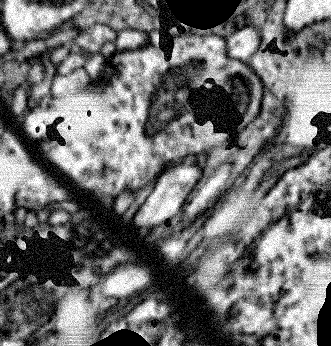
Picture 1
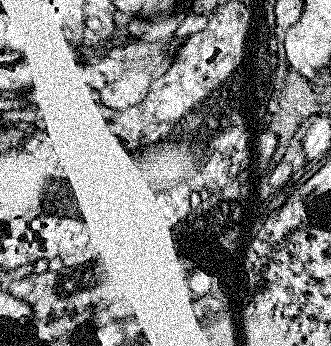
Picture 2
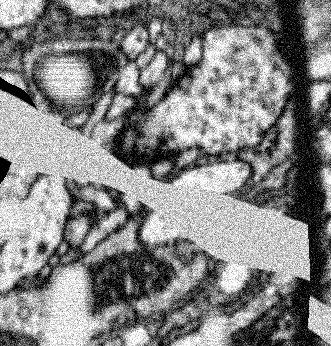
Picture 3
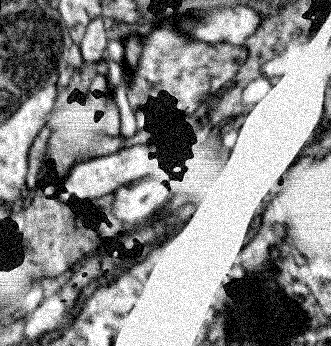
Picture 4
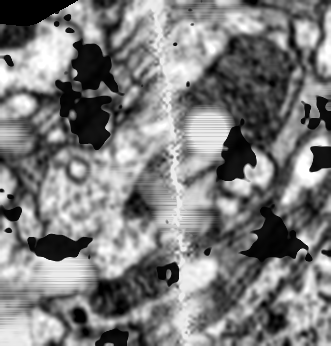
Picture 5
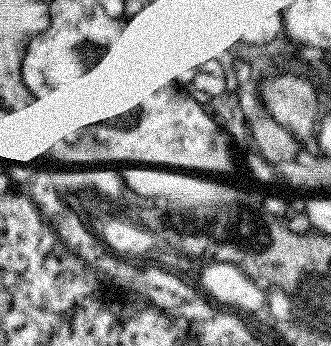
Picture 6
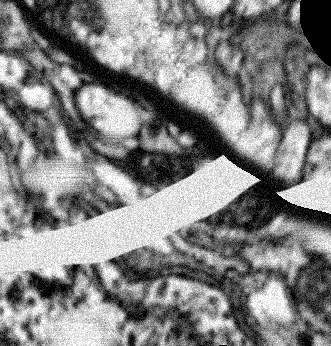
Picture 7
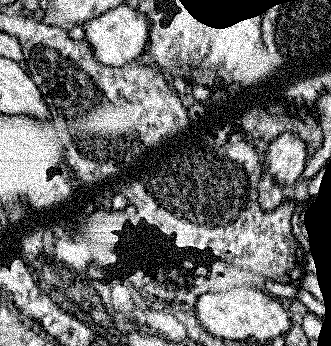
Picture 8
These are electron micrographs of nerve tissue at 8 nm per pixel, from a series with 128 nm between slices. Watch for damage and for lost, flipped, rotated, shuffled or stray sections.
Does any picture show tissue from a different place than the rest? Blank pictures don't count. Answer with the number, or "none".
none

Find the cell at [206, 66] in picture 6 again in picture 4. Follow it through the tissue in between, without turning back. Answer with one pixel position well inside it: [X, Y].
[78, 33]

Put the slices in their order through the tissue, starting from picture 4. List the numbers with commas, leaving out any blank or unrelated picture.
4, 3, 6, 1, 7, 5, 2, 8

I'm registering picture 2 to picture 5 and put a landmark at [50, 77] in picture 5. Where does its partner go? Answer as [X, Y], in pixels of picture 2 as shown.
[66, 23]

